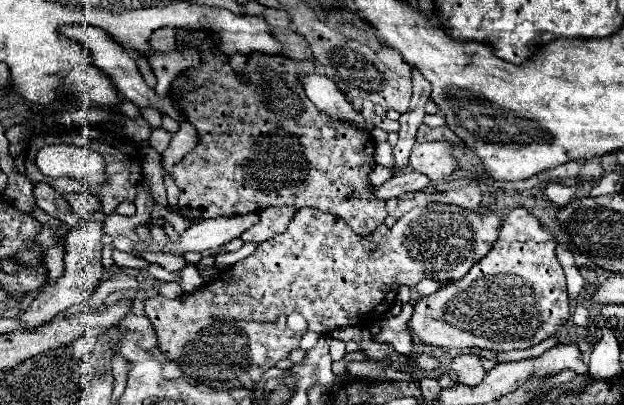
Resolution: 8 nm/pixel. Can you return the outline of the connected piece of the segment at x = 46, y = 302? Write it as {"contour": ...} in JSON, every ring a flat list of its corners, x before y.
{"contour":[[97,210,85,226,81,228,73,228,69,234,67,234,67,240,65,240,65,272,63,276,55,282,55,284,49,284,45,286,33,300,27,308,23,308,17,318,21,322,23,328,27,330,35,330,39,328,41,324,47,324,51,322,59,312,65,312,69,306,75,306,75,304,81,304,85,302,97,288,97,284,101,282,101,236,103,236,103,218,105,214,101,210]]}

